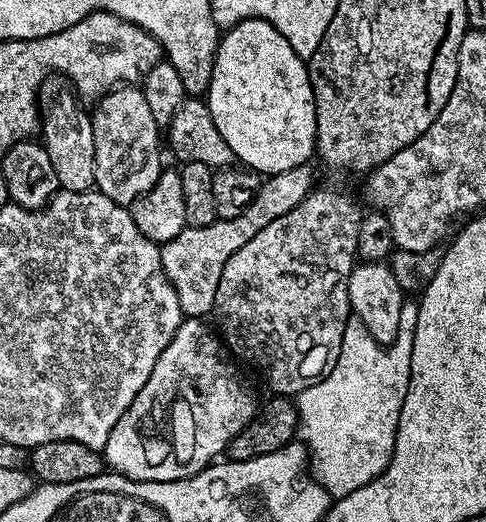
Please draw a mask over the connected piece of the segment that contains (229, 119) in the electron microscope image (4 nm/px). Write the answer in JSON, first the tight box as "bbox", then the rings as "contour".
{"bbox":[204,18,318,176],"contour":[[[243,18],[221,35],[204,101],[210,107],[220,136],[227,142],[233,157],[238,162],[242,161],[239,163],[243,167],[269,176],[307,165],[311,161],[309,158],[315,157],[318,117],[314,107],[314,89],[310,86],[310,71],[290,41],[265,18]]]}

